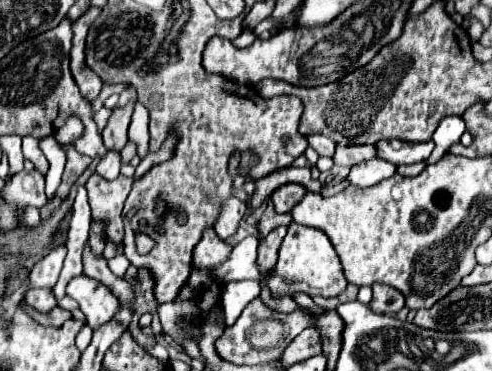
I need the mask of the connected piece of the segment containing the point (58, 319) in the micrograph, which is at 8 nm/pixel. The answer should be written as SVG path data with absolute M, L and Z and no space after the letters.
M25 305L25 311L35 319L35 321L39 321L41 325L61 325L63 321L67 321L69 317L71 317L71 313L69 311L65 311L65 309L61 309L61 307L53 307L49 313L39 313L39 311L35 311L33 307L29 307L29 305Z

